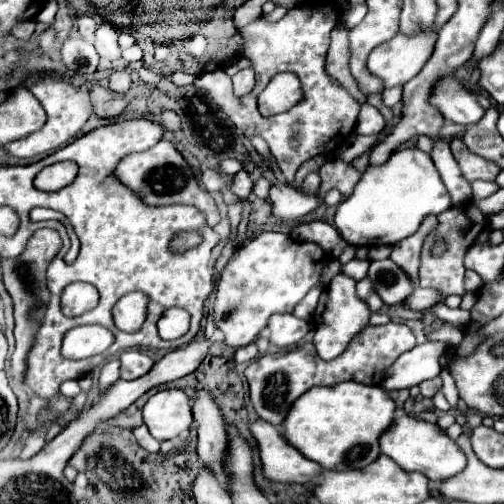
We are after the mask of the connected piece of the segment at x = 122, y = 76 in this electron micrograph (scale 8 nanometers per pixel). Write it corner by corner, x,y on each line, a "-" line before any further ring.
116,70
109,78
109,88
118,94
126,93
131,87
130,75
124,70

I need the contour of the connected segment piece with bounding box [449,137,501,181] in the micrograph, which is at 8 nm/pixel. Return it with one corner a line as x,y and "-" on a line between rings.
453,137
451,141
451,151
453,157
459,163
461,175
471,181
471,179
483,179
483,181
495,181
499,171
497,165
493,165
493,161
485,161
483,157
477,157
475,153
469,153
469,149
465,149
465,143
461,141
461,137

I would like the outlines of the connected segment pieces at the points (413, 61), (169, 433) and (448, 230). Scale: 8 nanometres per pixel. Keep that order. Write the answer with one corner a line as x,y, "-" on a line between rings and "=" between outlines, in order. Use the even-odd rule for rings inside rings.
421,31
415,33
415,37
397,33
391,41
373,49
367,67
373,75
385,81
385,87
405,85
423,69
433,53
435,41
435,31
=
181,389
157,391
143,407
143,421
157,441
179,437
193,421
189,397
=
471,205
465,207
451,207
445,213
441,213
439,217
439,225
437,229
425,239
423,251
421,251
421,267
419,267
419,287
431,287
431,289
441,289
441,293
447,295
465,295
465,287
463,287
463,257
467,253
467,249
473,245
473,241
477,239
477,235
487,227
487,219
479,213
479,209
473,209
-
433,239
445,239
445,251
443,255
435,257

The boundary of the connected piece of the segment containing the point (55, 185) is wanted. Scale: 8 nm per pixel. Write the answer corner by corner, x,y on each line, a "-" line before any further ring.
63,161
63,163
53,163
51,167
39,171
33,185
35,189
41,191
59,191
61,187
69,185
75,177
77,177
77,163

